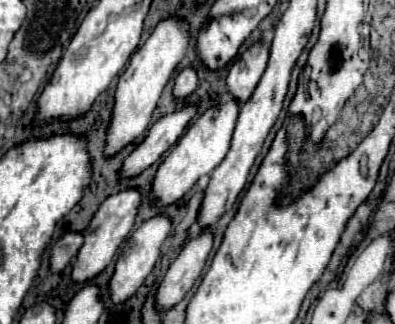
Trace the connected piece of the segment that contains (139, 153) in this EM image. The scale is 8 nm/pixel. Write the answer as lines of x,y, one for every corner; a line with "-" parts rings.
186,106
180,112
168,114
168,116
160,118
158,122
154,122
150,126
146,138
124,160
118,178
120,180
134,178
140,172
144,172
146,168
150,168
164,152
168,152
178,142
186,124
194,118
194,114
196,114
196,108

